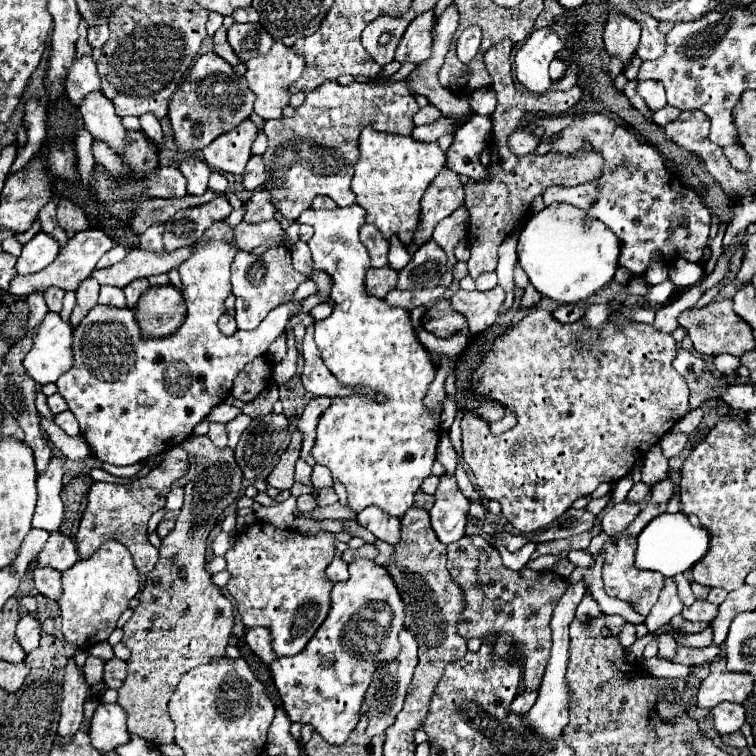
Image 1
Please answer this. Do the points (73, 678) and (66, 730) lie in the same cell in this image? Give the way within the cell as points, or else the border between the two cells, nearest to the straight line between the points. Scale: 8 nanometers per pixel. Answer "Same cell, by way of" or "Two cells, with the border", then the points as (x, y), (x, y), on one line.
Same cell, by way of (73, 704)

